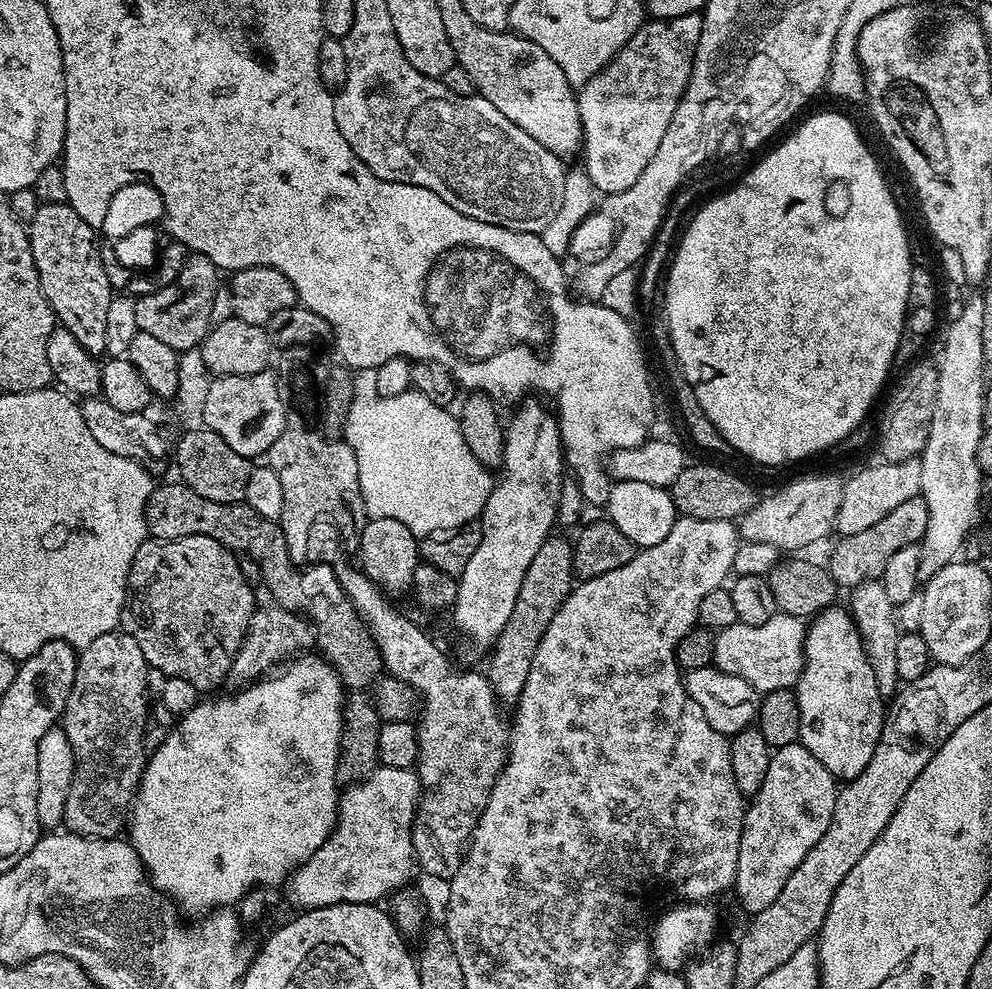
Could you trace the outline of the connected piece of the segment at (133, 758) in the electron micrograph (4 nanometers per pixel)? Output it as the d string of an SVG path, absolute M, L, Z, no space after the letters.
M123 630L102 634L94 638L90 646L79 649L74 686L62 713L62 727L66 738L70 738L76 763L62 821L69 833L88 836L92 840L110 840L119 837L123 828L125 831L146 763L144 735L148 732L148 675L150 669L138 642Z

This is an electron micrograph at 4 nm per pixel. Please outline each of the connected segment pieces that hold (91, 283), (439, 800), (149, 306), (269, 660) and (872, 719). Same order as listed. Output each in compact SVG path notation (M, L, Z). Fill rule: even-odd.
M66 202L41 204L27 229L40 285L57 321L78 338L91 356L99 357L106 346L106 314L110 311L114 289L100 257L97 229L82 222Z
M343 558L331 561L342 590L352 600L357 614L368 627L368 633L374 638L382 654L387 675L396 676L402 682L408 683L422 701L418 719L415 721L418 754L414 771L420 778L422 791L416 805L416 817L412 823L412 845L416 851L414 860L419 871L421 868L426 875L448 882L454 874L458 874L460 863L464 861L466 849L472 838L472 831L478 826L482 810L486 810L490 790L504 766L504 759L508 757L510 724L506 716L504 720L503 714L500 713L501 701L497 700L496 691L492 689L487 675L483 671L459 672L444 657L443 650L410 617L403 616L390 604L385 593L353 561L352 564Z
M189 255L174 283L136 300L134 318L138 318L140 331L151 334L153 338L159 338L165 346L170 346L177 354L199 348L208 336L208 329L213 325L211 311L215 294L222 287L219 275L221 276L221 273L216 264L210 262L210 258Z
M268 602L265 608L264 605L257 607L252 613L248 623L248 632L238 650L236 660L232 663L232 669L228 672L228 680L231 683L240 684L236 686L247 686L259 681L261 677L275 669L272 668L275 664L282 663L283 665L289 658L311 649L315 642L316 630L301 613L291 612L286 608L281 608L275 602Z
M831 606L824 608L811 617L810 623L807 625L804 634L804 668L800 672L800 677L796 679L794 691L798 698L798 712L800 714L799 743L803 744L806 750L810 750L810 754L814 754L814 758L818 758L818 762L822 762L822 766L826 766L826 770L830 770L830 774L836 777L837 781L847 782L866 770L866 766L870 762L870 758L878 746L878 738L884 729L886 700L880 697L880 684L876 681L875 670L872 669L873 661L864 653L864 643L862 642L860 633L857 631L856 621L852 617L851 611L849 611L847 607L838 607L839 606Z

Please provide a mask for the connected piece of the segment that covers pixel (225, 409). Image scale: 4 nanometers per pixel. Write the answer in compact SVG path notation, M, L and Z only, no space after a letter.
M265 370L249 376L217 376L206 393L203 427L214 430L218 438L226 438L232 449L249 458L263 457L284 429L286 400L279 379L270 373Z

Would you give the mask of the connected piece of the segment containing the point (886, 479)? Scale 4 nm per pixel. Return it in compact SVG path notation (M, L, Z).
M919 457L907 459L906 462L885 464L876 462L873 468L864 468L856 472L852 477L844 480L844 493L842 502L838 506L838 514L834 525L835 531L841 537L850 534L862 534L874 526L874 522L880 522L907 499L919 495L921 486L921 462Z

